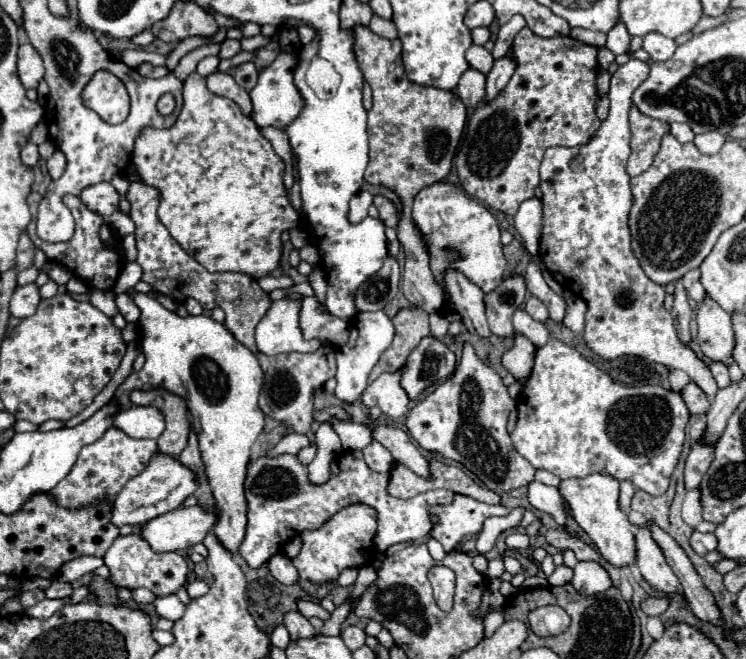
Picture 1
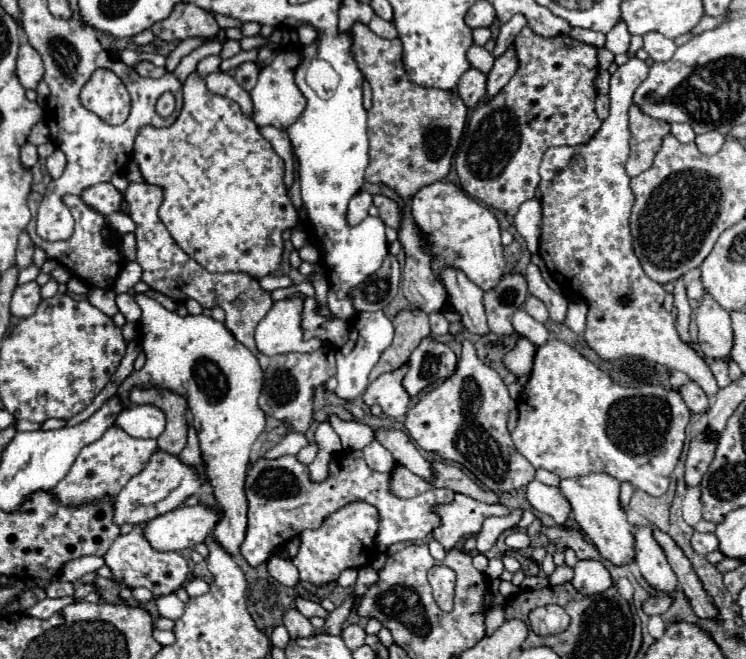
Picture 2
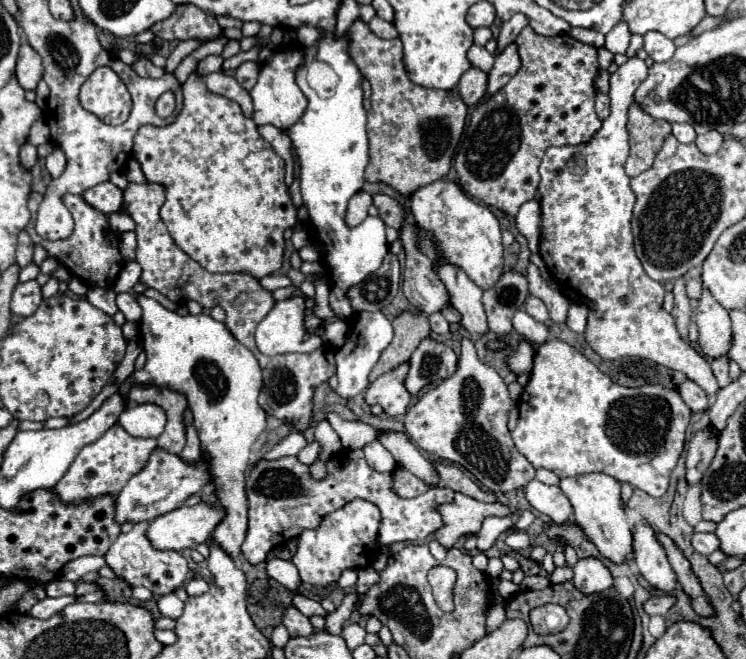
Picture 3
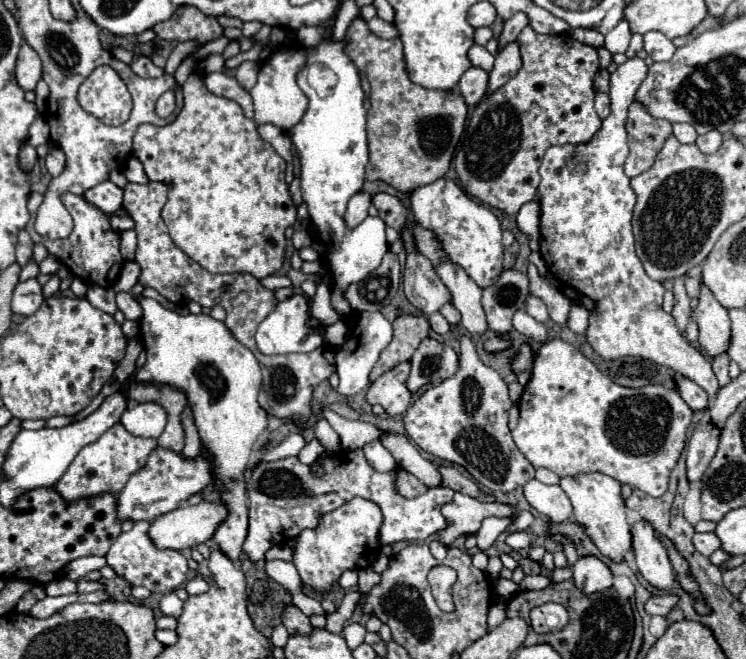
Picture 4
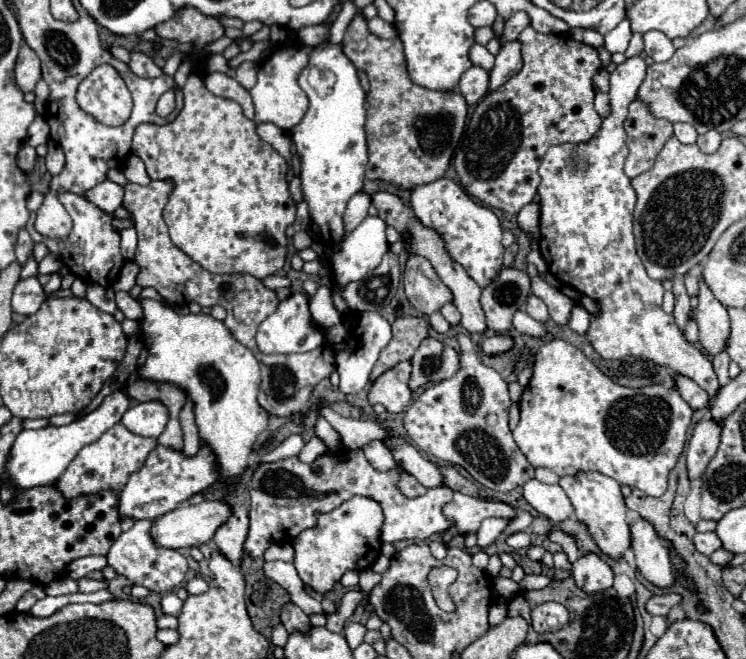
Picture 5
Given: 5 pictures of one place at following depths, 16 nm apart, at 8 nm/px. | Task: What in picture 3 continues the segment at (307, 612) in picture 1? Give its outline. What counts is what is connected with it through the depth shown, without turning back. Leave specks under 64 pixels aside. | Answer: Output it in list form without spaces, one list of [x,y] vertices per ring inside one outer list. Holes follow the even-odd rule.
[[[296,594],[294,596],[294,606],[304,614],[304,616],[328,616],[328,612],[320,606],[320,602],[312,602],[310,598],[304,598],[304,596],[300,596],[300,594]]]

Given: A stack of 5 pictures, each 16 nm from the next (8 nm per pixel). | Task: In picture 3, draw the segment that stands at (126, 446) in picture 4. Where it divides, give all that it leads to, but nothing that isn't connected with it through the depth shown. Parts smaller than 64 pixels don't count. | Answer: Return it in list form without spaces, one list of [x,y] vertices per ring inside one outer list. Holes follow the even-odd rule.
[[[116,424],[110,430],[106,430],[100,440],[80,450],[78,458],[72,462],[66,476],[54,486],[52,492],[64,504],[80,504],[80,502],[88,502],[106,494],[116,498],[118,492],[126,486],[126,482],[146,466],[154,450],[156,450],[156,440],[128,436],[128,432],[124,432],[124,428]]]

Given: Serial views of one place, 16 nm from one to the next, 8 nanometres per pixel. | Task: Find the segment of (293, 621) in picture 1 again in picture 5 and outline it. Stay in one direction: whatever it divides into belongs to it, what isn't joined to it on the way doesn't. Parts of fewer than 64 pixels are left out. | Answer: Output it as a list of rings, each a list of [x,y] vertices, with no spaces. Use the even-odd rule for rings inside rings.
[[[292,602],[282,608],[282,624],[286,626],[286,630],[290,634],[294,634],[294,632],[308,634],[312,630],[308,616],[304,612],[300,612],[300,608],[296,608],[296,604],[292,604]]]

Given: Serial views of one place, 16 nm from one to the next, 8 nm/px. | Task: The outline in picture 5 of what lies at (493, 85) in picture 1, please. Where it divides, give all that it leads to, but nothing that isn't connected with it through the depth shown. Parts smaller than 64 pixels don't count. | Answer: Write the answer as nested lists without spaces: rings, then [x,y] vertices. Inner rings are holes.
[[[514,40],[512,44],[504,44],[504,48],[500,48],[500,52],[496,54],[494,68],[490,70],[490,92],[500,88],[506,82],[506,78],[514,76],[520,70],[520,64],[520,42]]]

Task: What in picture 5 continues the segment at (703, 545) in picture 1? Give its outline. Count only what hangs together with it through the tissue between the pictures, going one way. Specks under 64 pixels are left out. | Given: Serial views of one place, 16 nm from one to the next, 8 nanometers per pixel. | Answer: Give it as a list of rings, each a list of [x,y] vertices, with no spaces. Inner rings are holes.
[[[706,532],[706,534],[696,534],[694,536],[694,546],[700,554],[704,556],[710,556],[714,550],[718,550],[722,544],[720,544],[720,538],[714,534],[714,532]]]

